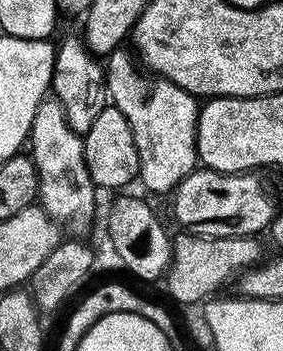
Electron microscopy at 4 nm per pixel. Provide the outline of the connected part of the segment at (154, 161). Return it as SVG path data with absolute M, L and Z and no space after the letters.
M120 49L109 56L105 67L109 99L133 129L135 144L139 150L138 174L143 175L144 185L155 195L170 196L200 166L201 103L196 96L173 85L168 79L156 78L148 73L137 62L136 56L128 51Z

